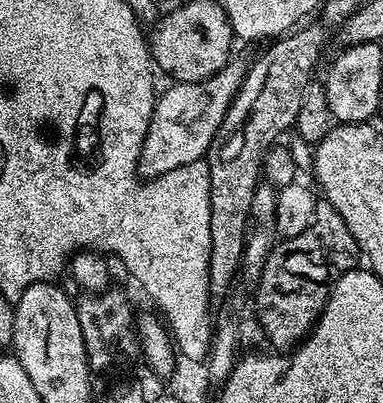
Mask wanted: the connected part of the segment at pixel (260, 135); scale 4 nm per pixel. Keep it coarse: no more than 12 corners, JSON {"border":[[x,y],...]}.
{"border":[[300,26],[248,66],[205,158],[212,300],[240,274],[275,138],[327,43]]}

